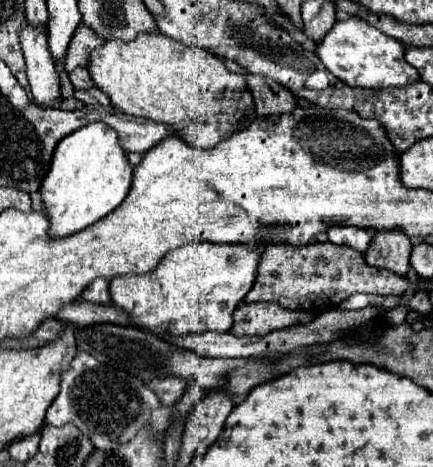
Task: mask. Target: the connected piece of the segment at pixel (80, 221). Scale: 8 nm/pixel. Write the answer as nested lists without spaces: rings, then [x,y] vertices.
[[[89,123],[67,135],[55,147],[49,173],[39,187],[43,211],[49,219],[49,237],[69,237],[117,209],[131,189],[131,175],[133,165],[127,161],[119,137],[111,127]]]

